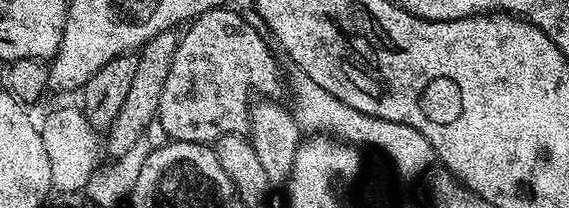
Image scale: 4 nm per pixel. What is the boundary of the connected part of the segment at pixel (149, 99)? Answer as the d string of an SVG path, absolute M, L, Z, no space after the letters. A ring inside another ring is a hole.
M174 30L162 31L157 33L157 37L153 37L148 43L144 43L141 50L138 52L139 60L137 61L137 70L133 76L129 88L129 94L125 96L125 102L121 105L121 113L117 113L117 117L111 122L111 126L106 128L107 149L105 151L108 156L114 157L123 153L129 153L129 149L133 149L133 145L137 145L144 138L143 135L147 131L147 126L150 123L156 122L159 106L161 105L161 97L165 93L165 81L169 81L169 69L173 69L175 64L175 54L179 48L180 36Z

